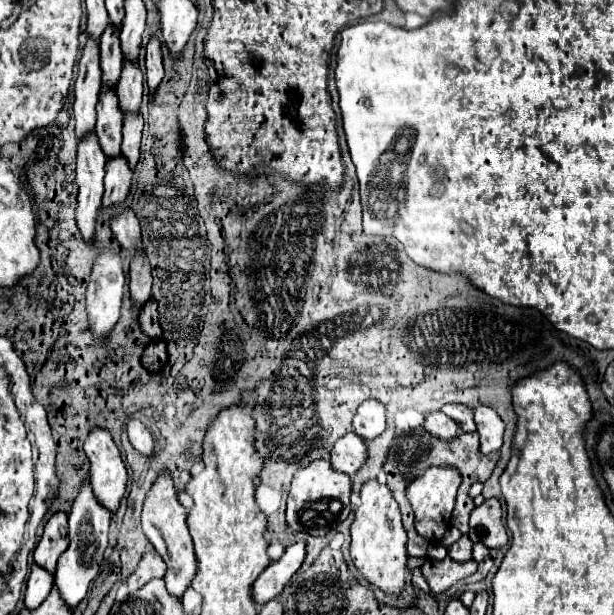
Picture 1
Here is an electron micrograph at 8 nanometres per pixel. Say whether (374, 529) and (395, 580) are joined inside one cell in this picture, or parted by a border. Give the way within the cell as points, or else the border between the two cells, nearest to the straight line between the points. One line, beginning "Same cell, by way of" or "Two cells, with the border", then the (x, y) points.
Same cell, by way of (373, 556)

